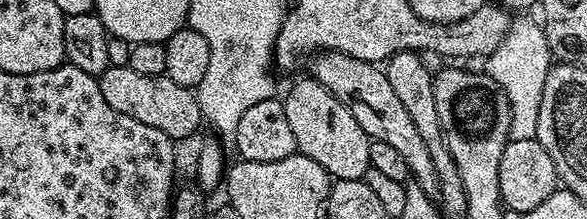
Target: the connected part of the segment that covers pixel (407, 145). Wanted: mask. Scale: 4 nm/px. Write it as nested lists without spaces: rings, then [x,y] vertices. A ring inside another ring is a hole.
[[[324,51],[313,56],[313,78],[317,79],[336,101],[343,103],[356,117],[356,125],[364,129],[373,141],[384,141],[392,145],[408,161],[413,182],[424,189],[431,197],[437,196],[438,178],[436,177],[436,165],[432,165],[432,153],[428,153],[428,145],[424,145],[424,137],[420,137],[416,125],[412,125],[412,117],[408,117],[408,109],[396,98],[396,92],[392,90],[392,84],[388,81],[385,70],[377,63],[360,61],[356,57],[348,57],[346,53],[339,51]]]

